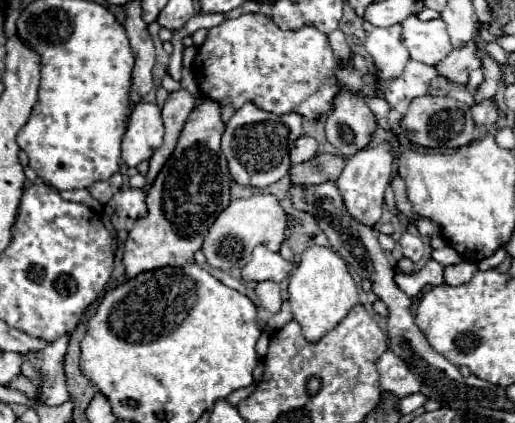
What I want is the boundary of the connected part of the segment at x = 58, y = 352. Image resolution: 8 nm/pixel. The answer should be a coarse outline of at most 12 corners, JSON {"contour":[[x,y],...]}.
{"contour":[[68,335],[24,355],[24,375],[50,407],[68,401],[64,355]]}

